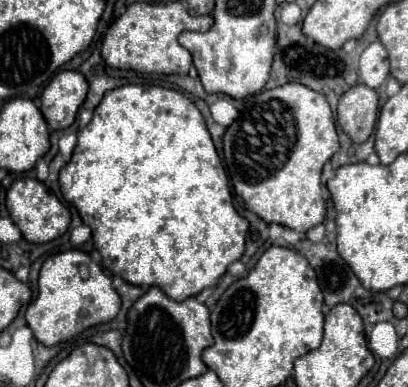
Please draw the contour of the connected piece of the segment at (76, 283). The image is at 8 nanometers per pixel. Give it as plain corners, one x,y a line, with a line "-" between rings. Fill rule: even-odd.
68,250
46,258
40,270
38,286
38,298
26,308
26,322
34,338
44,346
56,346
78,336
90,326
114,320
122,304
112,280
82,250

